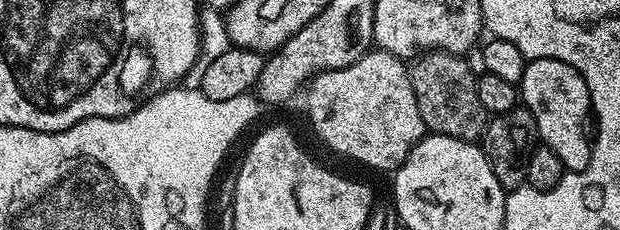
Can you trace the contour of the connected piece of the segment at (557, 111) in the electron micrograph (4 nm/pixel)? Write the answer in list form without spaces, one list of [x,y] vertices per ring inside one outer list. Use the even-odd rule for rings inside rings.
[[[539,58],[528,61],[519,85],[519,100],[524,107],[531,110],[531,114],[535,118],[540,143],[546,148],[555,150],[555,154],[559,154],[559,162],[563,162],[563,166],[570,173],[582,172],[589,165],[593,145],[590,133],[589,136],[585,133],[585,119],[590,119],[591,116],[589,91],[587,90],[587,82],[583,82],[579,70],[575,70],[575,66],[555,58]]]

